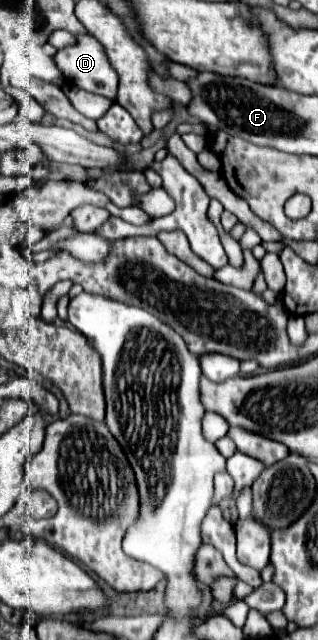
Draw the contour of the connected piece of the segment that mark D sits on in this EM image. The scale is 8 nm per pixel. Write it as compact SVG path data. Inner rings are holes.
M80 33L74 45L54 55L54 61L62 75L76 87L108 99L116 97L118 73L110 67L104 47L90 33Z

